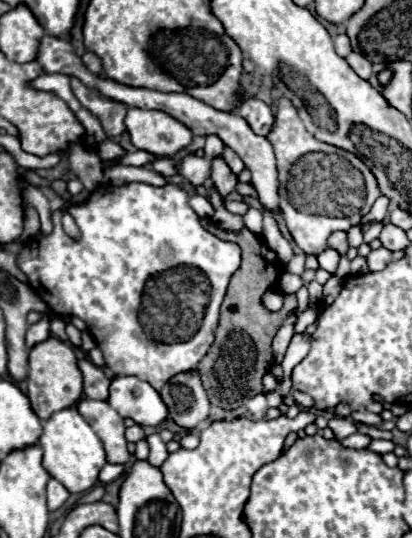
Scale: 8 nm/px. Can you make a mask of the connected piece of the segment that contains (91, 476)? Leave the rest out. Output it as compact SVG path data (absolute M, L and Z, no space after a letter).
M74 407L54 413L44 423L44 433L38 443L44 449L44 469L54 479L58 479L70 493L90 491L98 483L98 473L106 465L106 453L96 431Z

